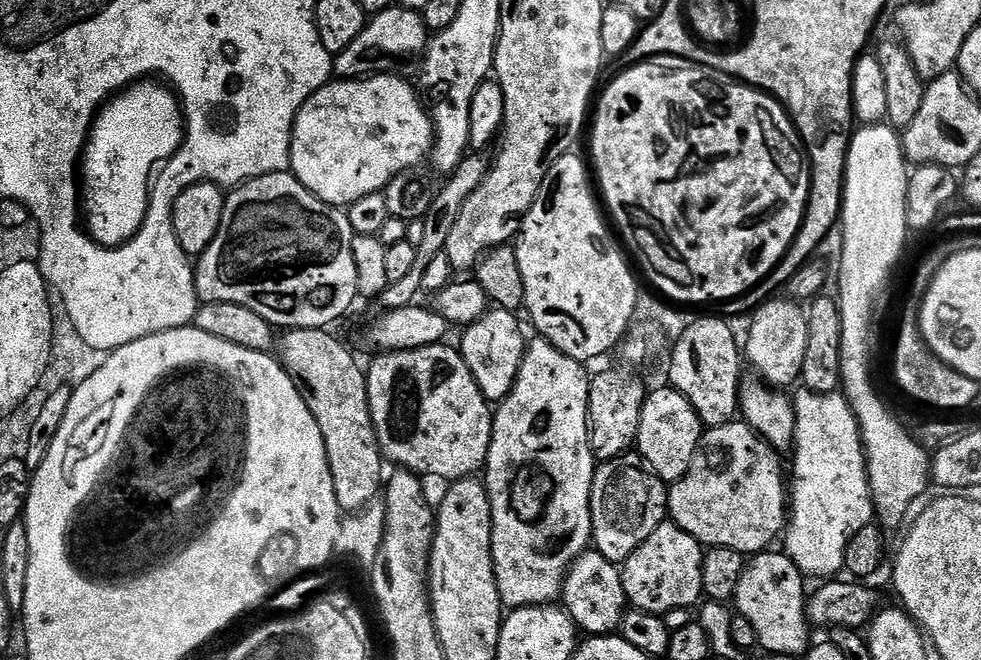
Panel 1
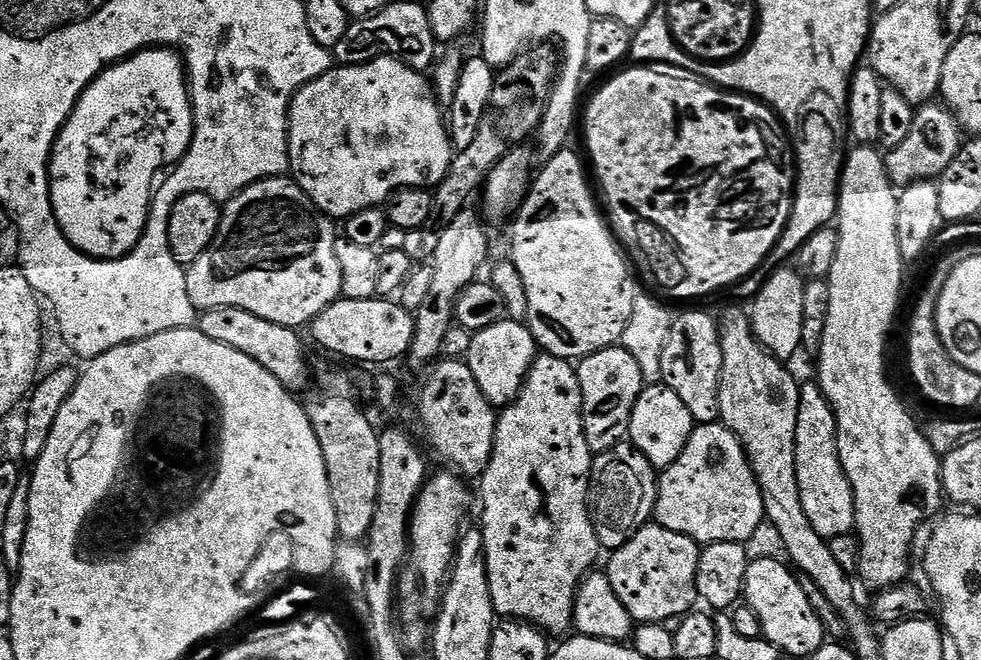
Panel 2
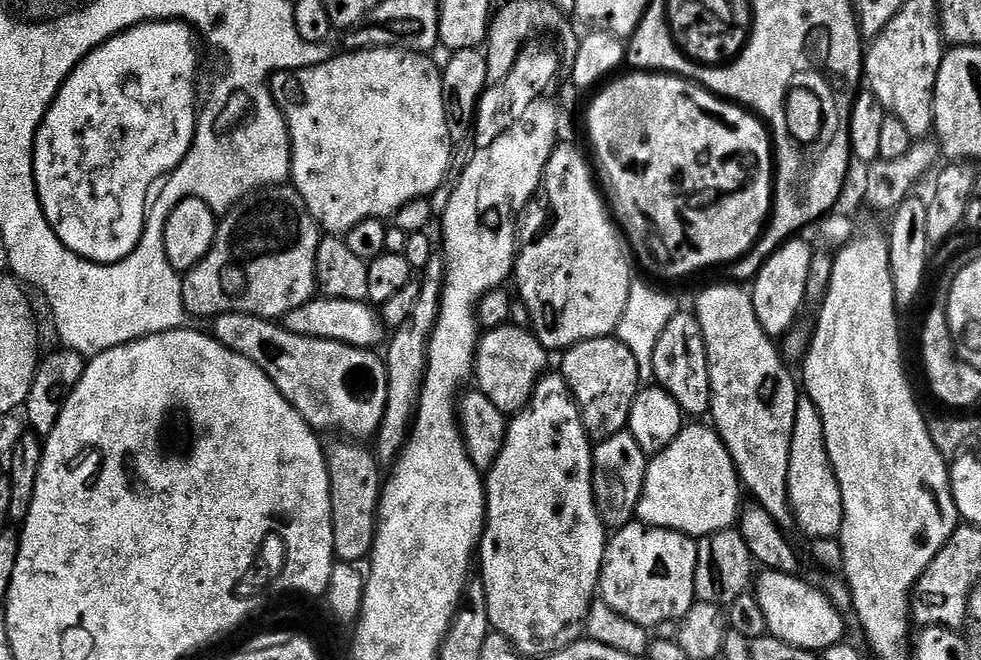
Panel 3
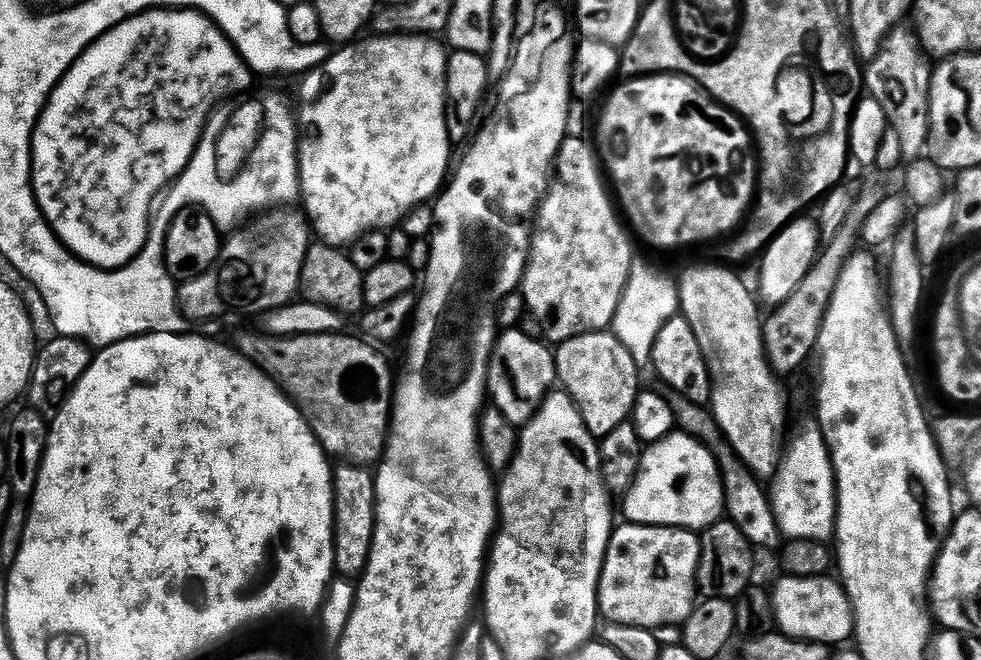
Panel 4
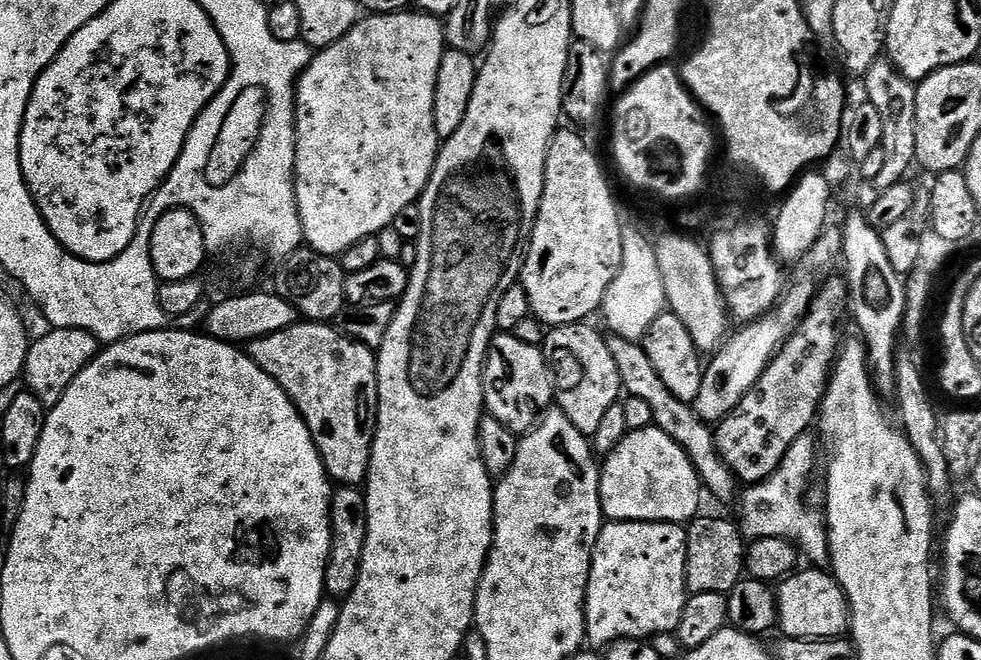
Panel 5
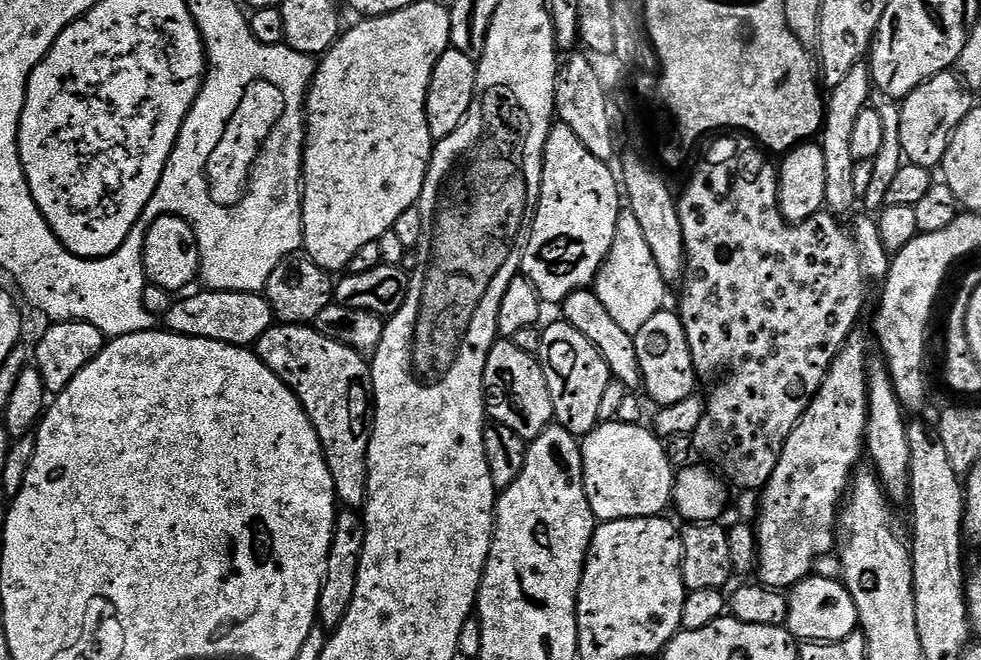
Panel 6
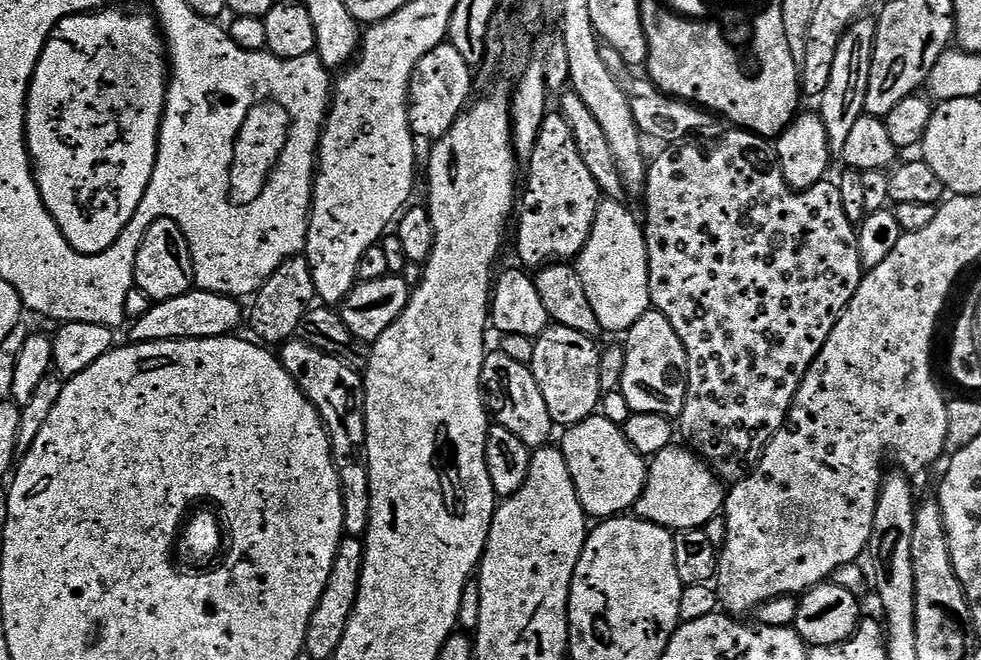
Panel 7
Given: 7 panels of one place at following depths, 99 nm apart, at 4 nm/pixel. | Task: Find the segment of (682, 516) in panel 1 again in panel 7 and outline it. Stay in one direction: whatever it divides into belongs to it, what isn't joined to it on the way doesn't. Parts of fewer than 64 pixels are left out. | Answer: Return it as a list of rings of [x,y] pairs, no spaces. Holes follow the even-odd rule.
[[[597,414],[571,425],[565,432],[568,433],[558,447],[564,453],[566,466],[570,466],[570,478],[585,513],[592,518],[615,518],[627,513],[643,494],[650,468],[624,436],[623,427]]]

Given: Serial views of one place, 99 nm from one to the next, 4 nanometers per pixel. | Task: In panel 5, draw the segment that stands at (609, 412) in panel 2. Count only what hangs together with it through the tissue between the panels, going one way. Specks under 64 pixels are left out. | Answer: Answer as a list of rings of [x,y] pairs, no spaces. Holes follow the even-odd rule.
[[[587,323],[563,324],[560,328],[552,328],[549,336],[542,343],[542,351],[548,358],[550,375],[554,381],[554,400],[562,415],[574,422],[574,426],[586,437],[592,438],[602,423],[602,418],[610,406],[614,406],[621,399],[622,383],[618,365],[610,352],[608,340],[600,337]]]

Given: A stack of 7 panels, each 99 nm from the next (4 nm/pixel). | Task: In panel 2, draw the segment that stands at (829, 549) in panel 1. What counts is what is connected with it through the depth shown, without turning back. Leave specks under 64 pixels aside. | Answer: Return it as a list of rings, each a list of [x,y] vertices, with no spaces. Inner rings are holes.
[[[819,383],[800,384],[798,398],[798,430],[796,431],[796,473],[802,510],[810,518],[810,526],[825,540],[849,535],[856,526],[856,507],[852,487],[842,470],[836,445],[836,415],[824,397]]]

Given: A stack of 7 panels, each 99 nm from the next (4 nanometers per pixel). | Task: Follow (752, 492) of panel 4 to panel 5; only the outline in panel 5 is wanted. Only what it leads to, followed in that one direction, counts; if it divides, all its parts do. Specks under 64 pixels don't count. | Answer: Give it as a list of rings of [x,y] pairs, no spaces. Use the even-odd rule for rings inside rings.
[[[613,335],[608,340],[608,345],[618,365],[619,376],[625,393],[628,396],[642,398],[644,402],[648,402],[655,427],[662,429],[666,434],[670,434],[676,442],[686,448],[707,493],[709,490],[716,499],[722,502],[732,501],[736,496],[738,481],[733,472],[725,466],[724,460],[720,459],[713,429],[695,413],[691,405],[681,402],[680,399],[676,399],[670,394],[670,390],[659,378],[657,371],[650,363],[649,356],[639,343]]]

